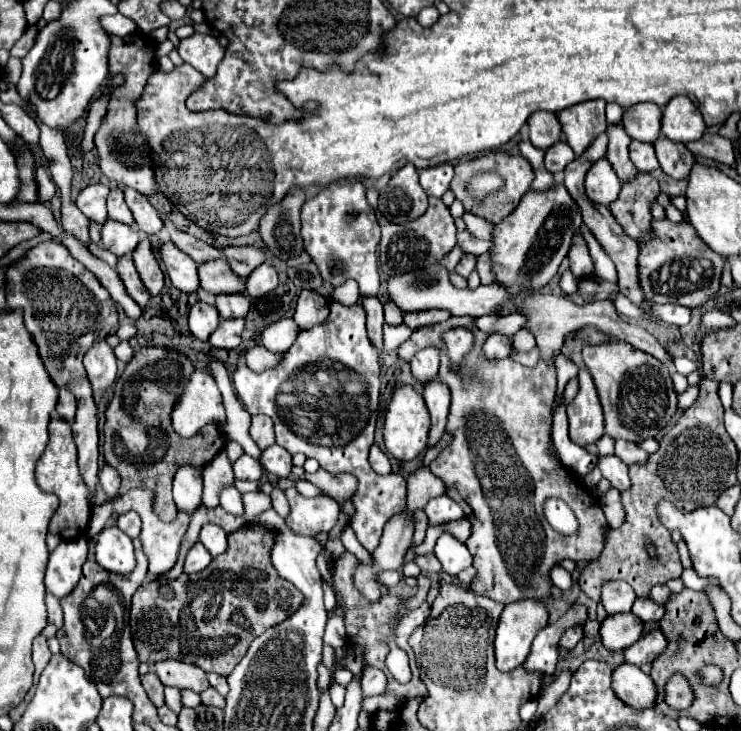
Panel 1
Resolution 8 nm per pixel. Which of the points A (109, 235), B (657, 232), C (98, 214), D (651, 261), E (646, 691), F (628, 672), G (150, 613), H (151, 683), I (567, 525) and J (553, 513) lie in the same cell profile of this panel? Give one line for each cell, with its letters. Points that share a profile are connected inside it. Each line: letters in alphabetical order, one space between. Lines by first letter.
A
B D
C
E F
G
H
I J

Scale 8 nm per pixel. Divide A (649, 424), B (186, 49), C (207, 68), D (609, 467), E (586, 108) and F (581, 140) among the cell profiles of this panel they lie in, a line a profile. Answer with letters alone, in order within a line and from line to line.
A
B C
D
E F

